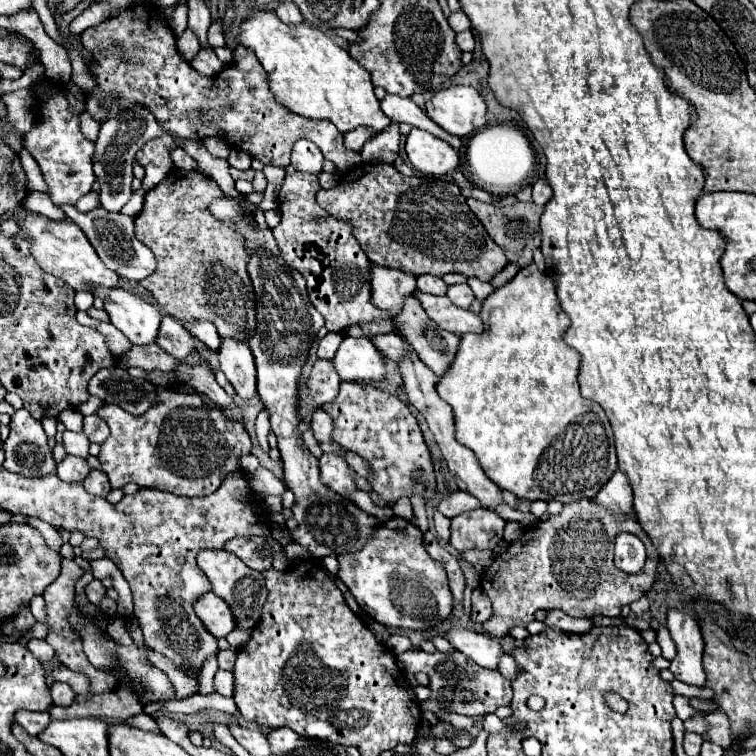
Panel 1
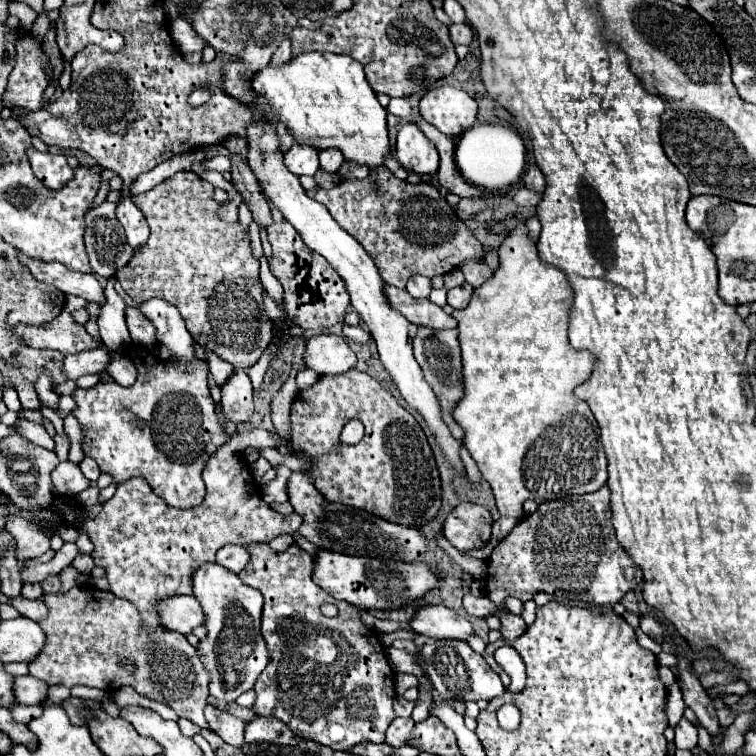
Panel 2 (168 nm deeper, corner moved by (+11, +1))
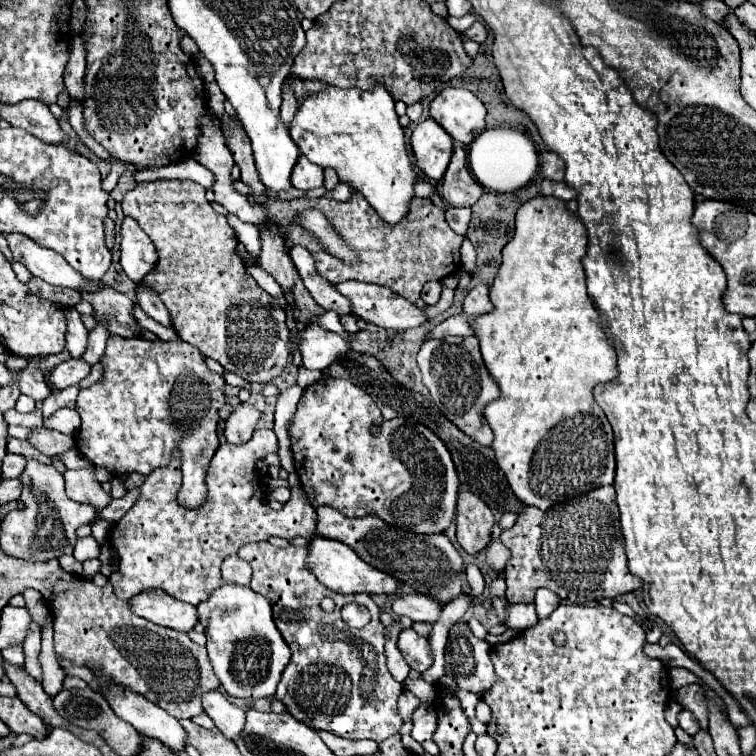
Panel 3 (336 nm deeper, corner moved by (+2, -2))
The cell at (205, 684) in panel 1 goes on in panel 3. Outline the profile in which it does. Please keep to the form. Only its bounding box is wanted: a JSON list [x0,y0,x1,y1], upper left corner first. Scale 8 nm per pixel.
[131,590,197,632]

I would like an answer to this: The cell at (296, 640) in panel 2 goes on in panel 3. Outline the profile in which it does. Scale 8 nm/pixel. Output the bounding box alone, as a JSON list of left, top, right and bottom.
[237,542,403,742]

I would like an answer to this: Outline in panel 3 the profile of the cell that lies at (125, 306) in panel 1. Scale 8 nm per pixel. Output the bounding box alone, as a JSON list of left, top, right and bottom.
[5,234,99,294]

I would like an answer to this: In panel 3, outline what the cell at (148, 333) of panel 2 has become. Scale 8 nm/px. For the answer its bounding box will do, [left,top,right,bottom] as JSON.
[83,282,143,338]

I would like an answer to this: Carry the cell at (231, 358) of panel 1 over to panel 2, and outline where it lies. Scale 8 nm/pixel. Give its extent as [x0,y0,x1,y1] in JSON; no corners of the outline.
[220,369,254,423]

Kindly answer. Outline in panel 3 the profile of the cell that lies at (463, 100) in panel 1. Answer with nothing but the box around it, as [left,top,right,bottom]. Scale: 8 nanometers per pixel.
[431,88,485,144]

